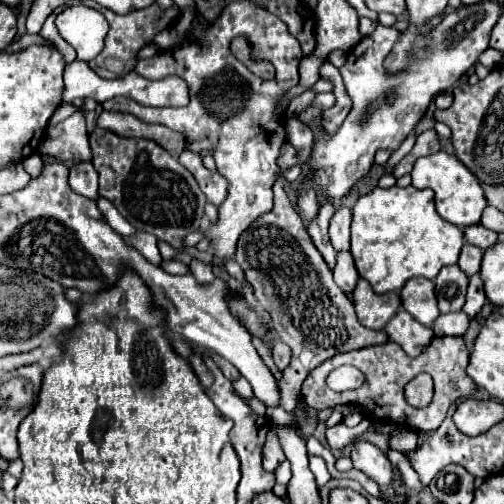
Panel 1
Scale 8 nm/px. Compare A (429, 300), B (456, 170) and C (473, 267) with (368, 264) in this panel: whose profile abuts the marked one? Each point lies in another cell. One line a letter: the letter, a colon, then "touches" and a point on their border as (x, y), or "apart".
A: touches (415, 277)
B: touches (435, 206)
C: touches (459, 253)

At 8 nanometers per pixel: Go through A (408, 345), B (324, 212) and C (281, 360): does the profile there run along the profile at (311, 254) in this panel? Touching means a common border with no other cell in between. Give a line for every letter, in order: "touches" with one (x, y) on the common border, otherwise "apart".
A: touches (385, 333)
B: touches (316, 248)
C: touches (290, 349)

